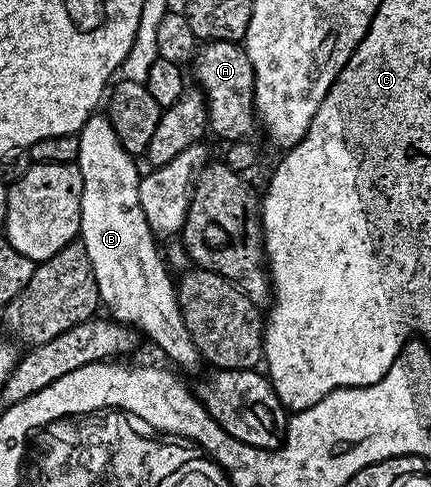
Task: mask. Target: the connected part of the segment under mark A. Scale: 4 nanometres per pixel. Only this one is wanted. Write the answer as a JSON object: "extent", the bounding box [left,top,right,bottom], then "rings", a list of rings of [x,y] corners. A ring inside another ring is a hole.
{"extent":[191,41,258,143],"rings":[[[206,41],[197,50],[191,62],[196,84],[205,94],[209,112],[209,133],[222,137],[225,143],[241,143],[258,128],[257,114],[253,112],[252,93],[255,91],[255,71],[247,59],[244,44],[235,41]]]}

